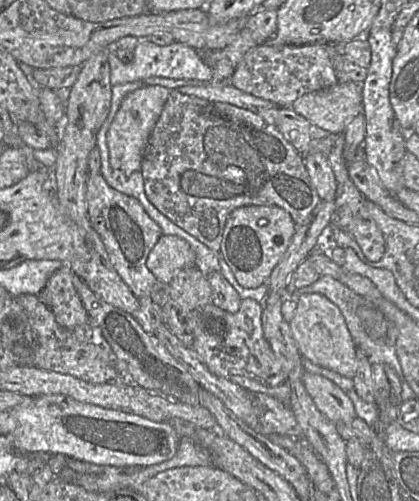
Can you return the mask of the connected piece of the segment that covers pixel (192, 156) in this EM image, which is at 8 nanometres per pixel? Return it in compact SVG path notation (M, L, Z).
M178 88L171 91L163 111L150 135L140 171L143 175L145 193L149 201L172 222L215 252L220 251L225 223L230 213L236 208L249 205L278 206L287 211L296 226L298 226L300 223L303 223L319 203L322 202L316 188L310 180L304 156L295 149L275 126L268 124L259 115L248 109L239 108L224 102L214 102L182 94L178 91Z

